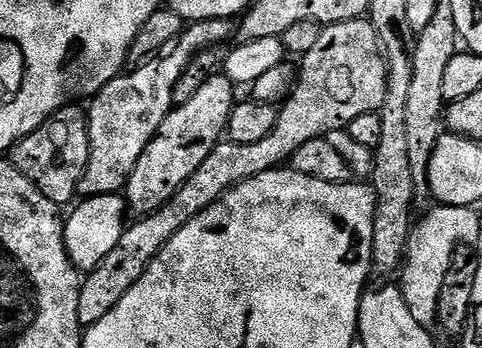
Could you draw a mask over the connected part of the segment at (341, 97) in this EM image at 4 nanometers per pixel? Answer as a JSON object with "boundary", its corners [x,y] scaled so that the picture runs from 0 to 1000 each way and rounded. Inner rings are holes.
{"boundary":[[[739,52],[672,78],[654,138],[622,170],[616,241],[598,282],[581,296],[566,376],[529,414],[488,414],[473,402],[452,408],[438,448],[413,471],[405,506],[396,506],[396,517],[388,517],[388,529],[380,529],[380,540],[346,575],[338,601],[286,624],[278,649],[276,641],[261,647],[255,678],[247,678],[247,701],[230,713],[224,736],[214,736],[195,776],[183,779],[164,839],[164,931],[170,943],[205,931],[205,920],[214,920],[214,908],[222,908],[222,897],[230,897],[230,885],[263,851],[280,805],[297,793],[346,690],[355,690],[380,644],[454,578],[469,546],[504,517],[521,517],[521,506],[589,480],[612,425],[637,414],[637,402],[714,374],[737,333],[784,325],[801,270],[803,207],[774,72],[757,52]]]}

